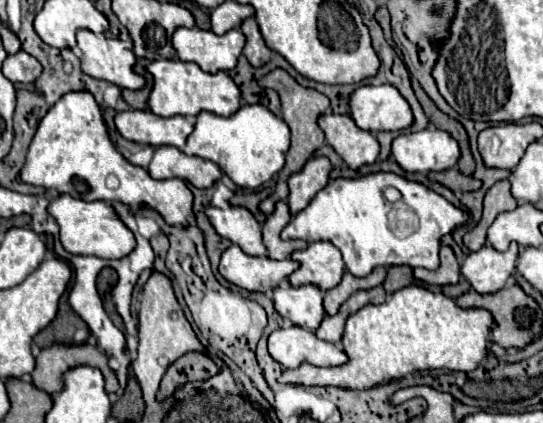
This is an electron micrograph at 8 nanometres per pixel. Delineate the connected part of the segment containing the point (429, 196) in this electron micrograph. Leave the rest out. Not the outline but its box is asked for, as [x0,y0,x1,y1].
[282,172,467,278]

